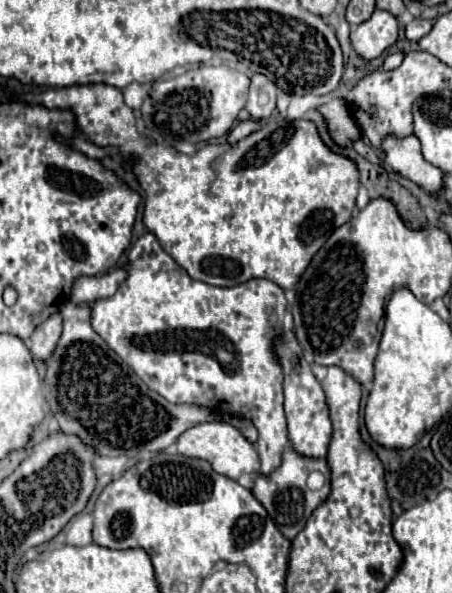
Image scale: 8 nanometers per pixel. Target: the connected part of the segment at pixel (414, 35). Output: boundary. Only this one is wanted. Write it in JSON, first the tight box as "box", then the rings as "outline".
{"box":[406,19,432,41],"outline":[[[414,19],[412,23],[406,25],[406,37],[408,37],[408,41],[418,41],[420,37],[424,37],[428,33],[428,29],[432,29],[432,21]]]}

